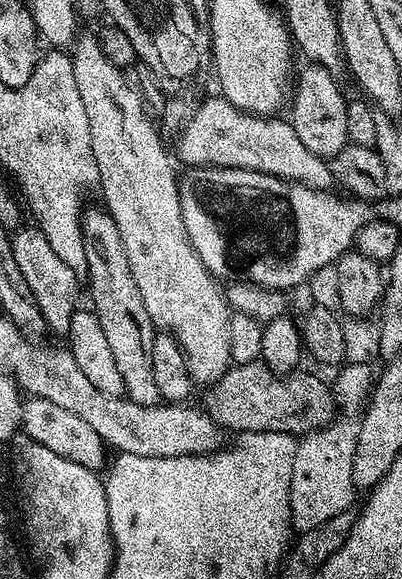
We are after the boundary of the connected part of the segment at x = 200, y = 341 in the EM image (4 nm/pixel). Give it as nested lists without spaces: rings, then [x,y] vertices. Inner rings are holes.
[[[78,37],[71,50],[71,59],[75,85],[79,88],[79,96],[87,112],[87,124],[91,124],[91,148],[95,152],[95,164],[99,168],[97,181],[99,191],[105,197],[103,206],[115,220],[119,236],[123,236],[123,248],[127,252],[127,261],[131,263],[131,276],[135,276],[135,284],[139,284],[147,316],[151,316],[158,331],[169,334],[181,345],[194,383],[216,384],[233,362],[229,323],[231,307],[225,298],[225,290],[217,287],[220,286],[218,279],[207,272],[203,260],[197,255],[187,236],[187,228],[183,228],[183,212],[177,187],[179,178],[176,173],[173,175],[174,163],[170,153],[168,156],[161,144],[162,135],[151,115],[143,112],[143,104],[133,91],[122,67],[111,64],[111,60],[103,56],[96,37]]]

